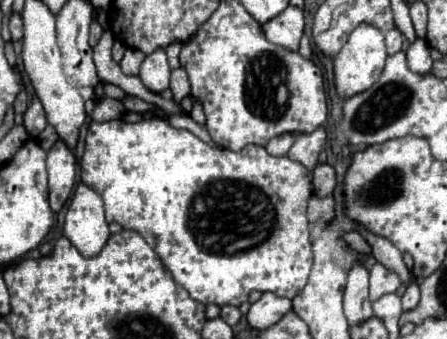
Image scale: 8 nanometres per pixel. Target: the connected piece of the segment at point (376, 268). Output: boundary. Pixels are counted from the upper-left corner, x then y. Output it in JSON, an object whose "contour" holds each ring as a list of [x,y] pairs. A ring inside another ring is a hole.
{"contour":[[[374,264],[370,270],[370,300],[378,300],[378,296],[384,296],[386,292],[396,292],[400,286],[400,278],[396,272],[390,272],[382,264]]]}

